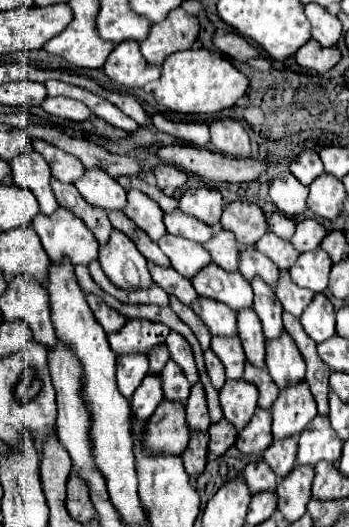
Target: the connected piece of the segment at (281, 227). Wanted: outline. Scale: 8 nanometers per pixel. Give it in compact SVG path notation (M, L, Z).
M273 214L267 220L267 224L269 224L269 232L277 234L283 240L289 240L293 236L293 232L295 232L295 220L291 220L291 218L283 216L283 214Z

